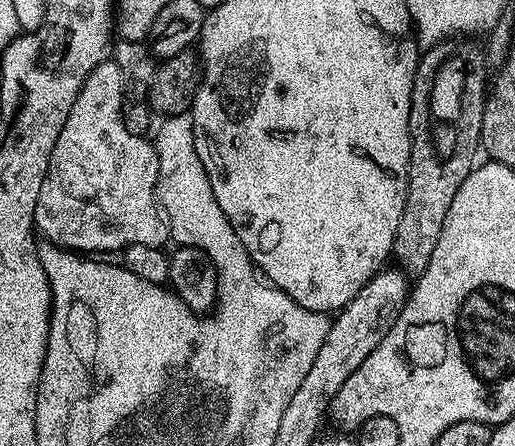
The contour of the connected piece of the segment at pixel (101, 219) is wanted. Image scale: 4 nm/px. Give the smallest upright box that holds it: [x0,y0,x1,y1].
[33,62,170,254]

